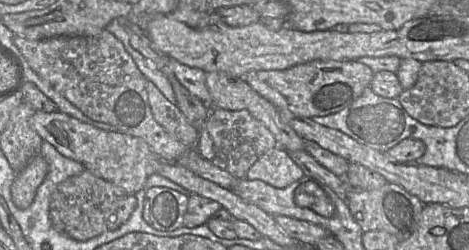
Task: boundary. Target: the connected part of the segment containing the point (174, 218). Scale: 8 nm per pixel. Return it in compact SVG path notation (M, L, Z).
M151 187L146 190L143 219L157 230L175 230L184 226L187 206L188 195L167 187Z

